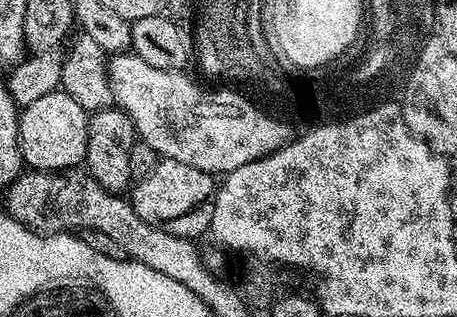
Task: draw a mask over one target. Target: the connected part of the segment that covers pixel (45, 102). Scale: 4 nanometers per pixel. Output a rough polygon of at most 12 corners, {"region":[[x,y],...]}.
{"region":[[63,89],[20,111],[33,171],[84,163],[88,116]]}

